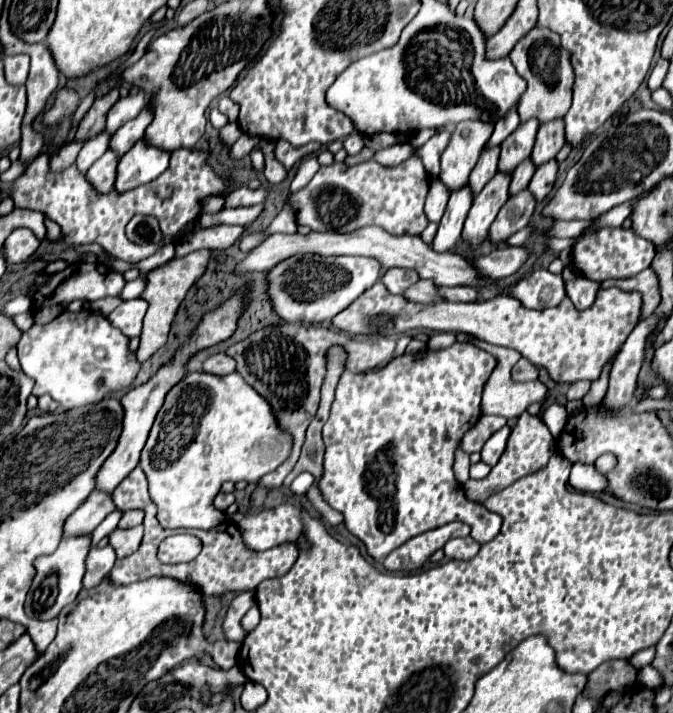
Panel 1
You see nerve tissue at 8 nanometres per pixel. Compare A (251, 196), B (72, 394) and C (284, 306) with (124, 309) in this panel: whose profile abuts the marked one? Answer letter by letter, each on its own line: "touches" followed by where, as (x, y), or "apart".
A: apart
B: touches (117, 328)
C: apart

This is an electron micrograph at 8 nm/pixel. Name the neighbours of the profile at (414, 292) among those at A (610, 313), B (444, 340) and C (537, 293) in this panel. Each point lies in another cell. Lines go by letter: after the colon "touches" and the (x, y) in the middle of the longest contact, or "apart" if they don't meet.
A: touches (419, 302)
B: apart
C: apart

